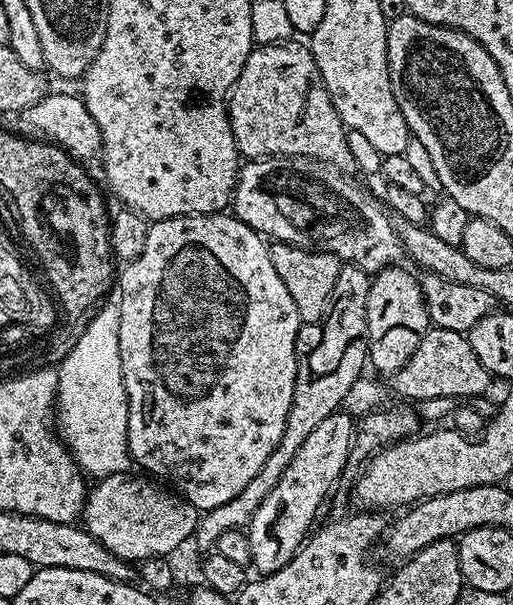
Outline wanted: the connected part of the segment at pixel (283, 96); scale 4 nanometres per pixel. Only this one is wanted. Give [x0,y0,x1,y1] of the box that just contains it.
[228,41,353,173]

